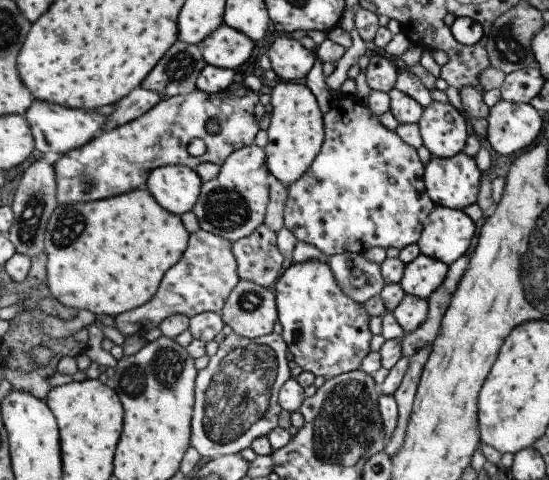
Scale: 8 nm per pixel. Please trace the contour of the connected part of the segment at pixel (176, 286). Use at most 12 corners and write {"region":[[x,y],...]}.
{"region":[[189,234],[151,299],[116,315],[124,337],[175,314],[219,314],[239,281],[230,241]]}

